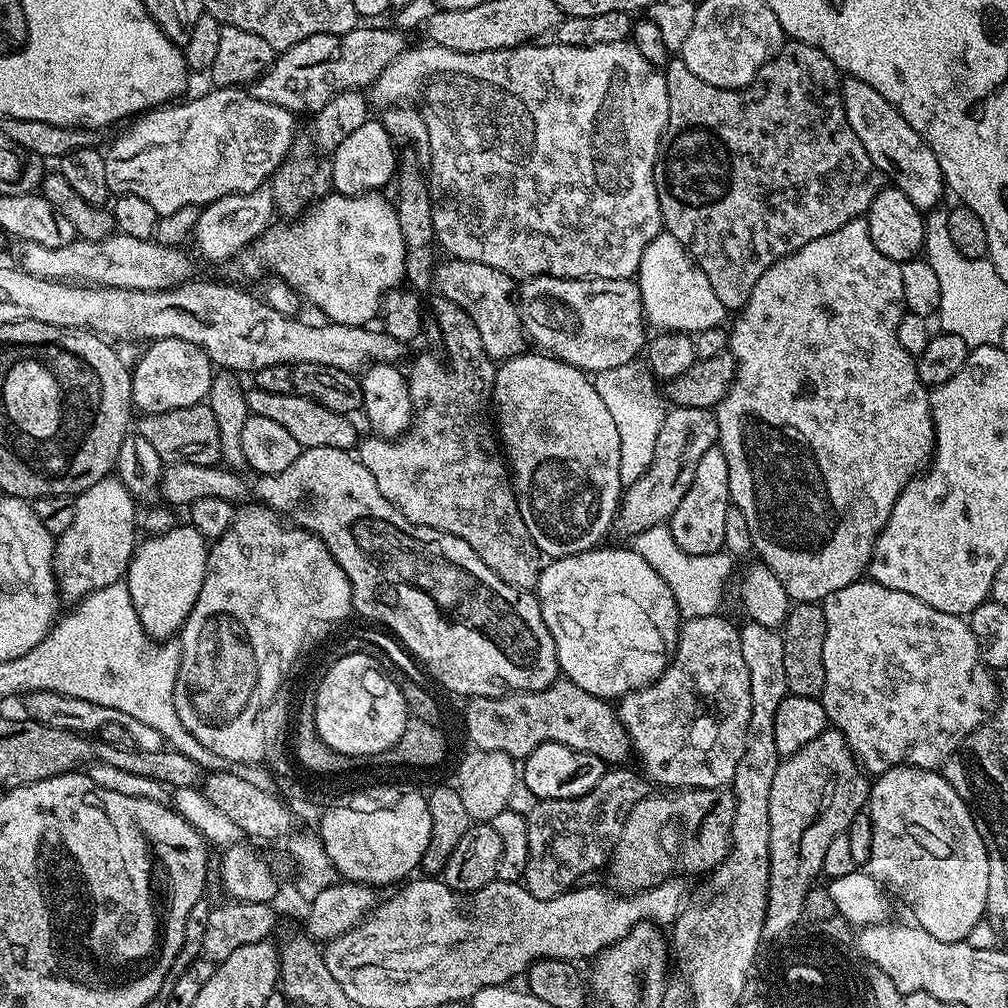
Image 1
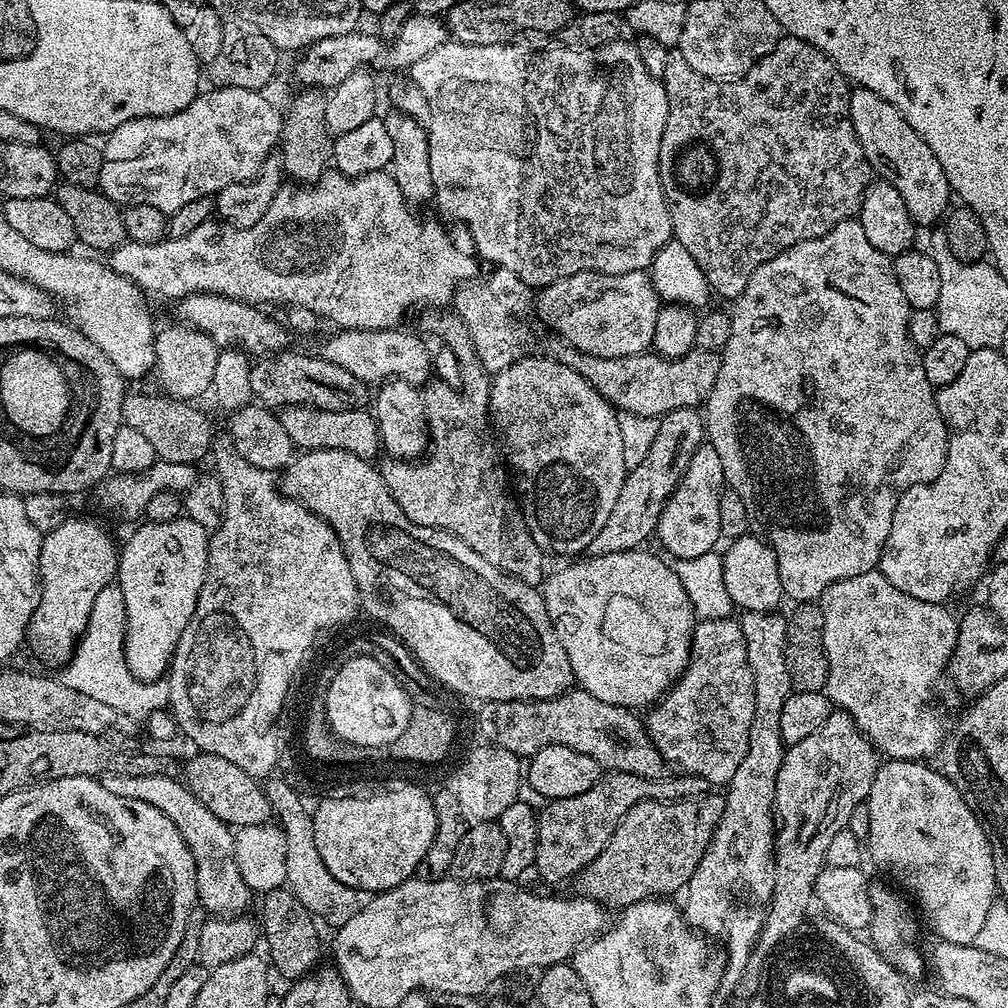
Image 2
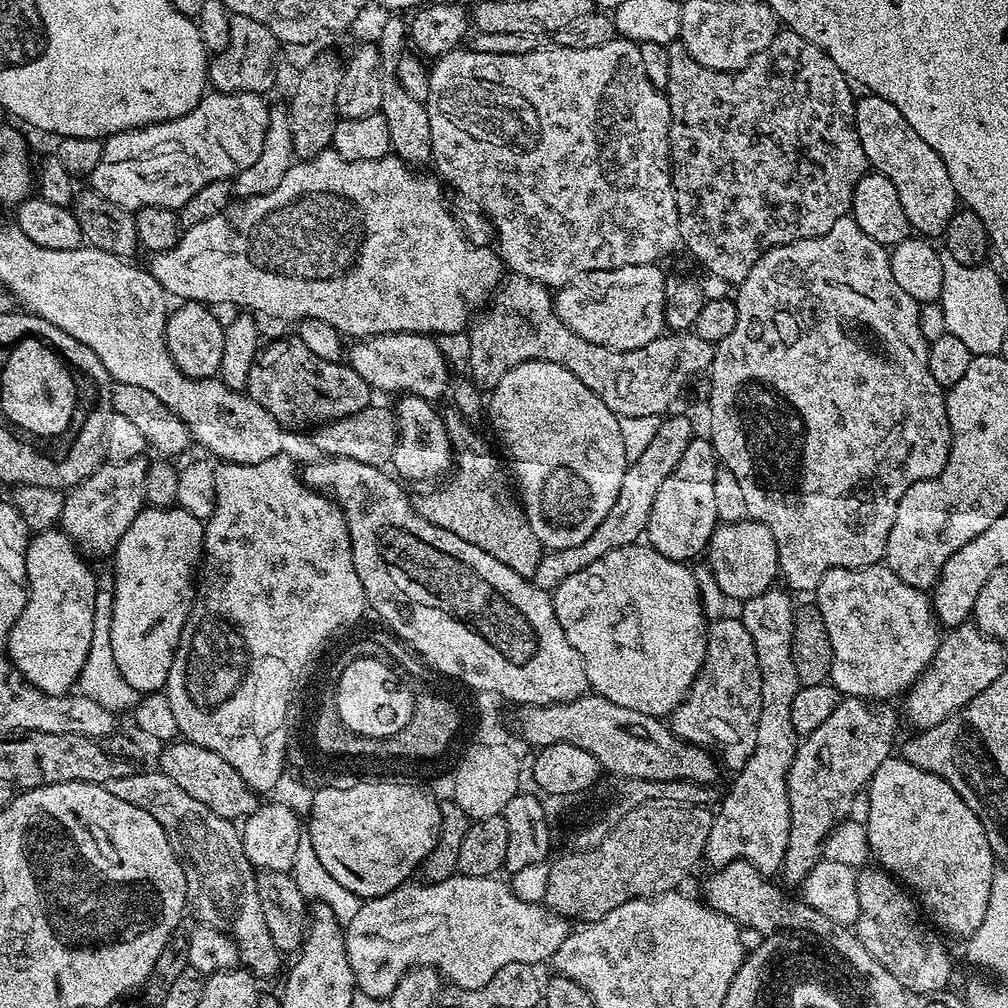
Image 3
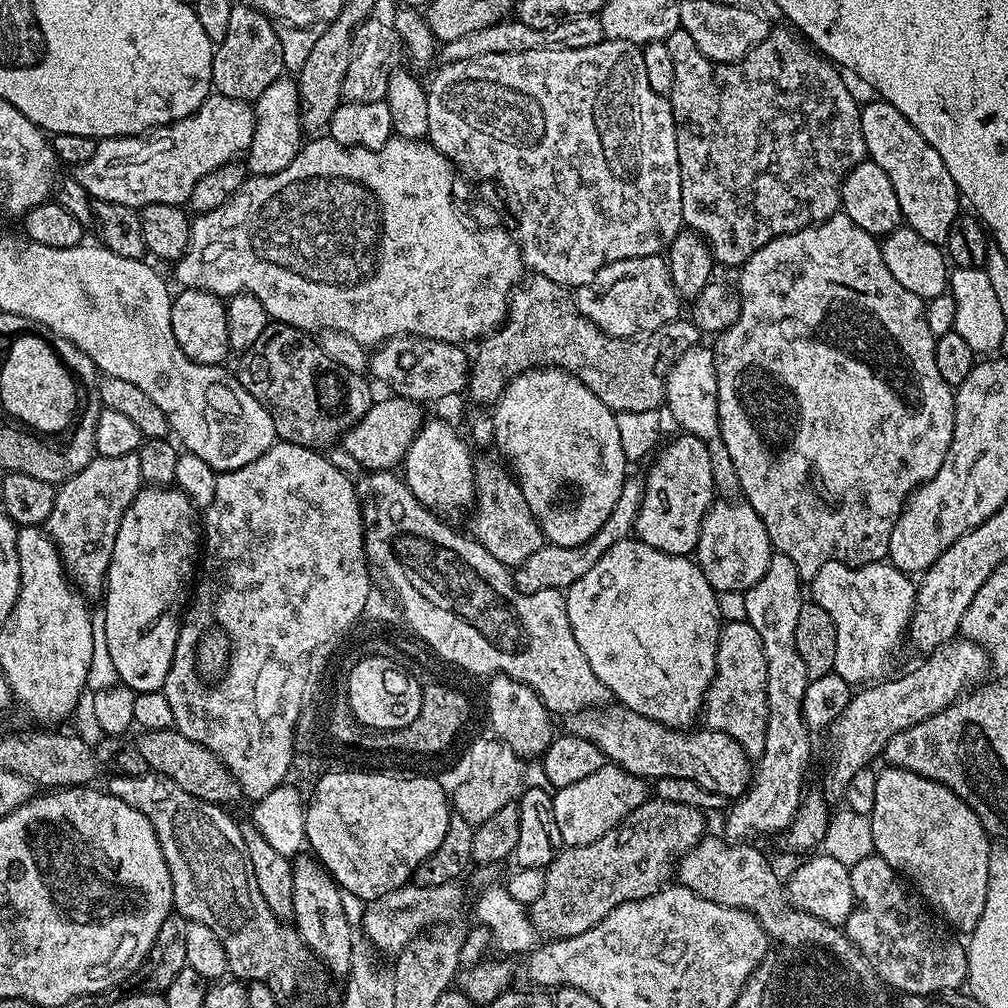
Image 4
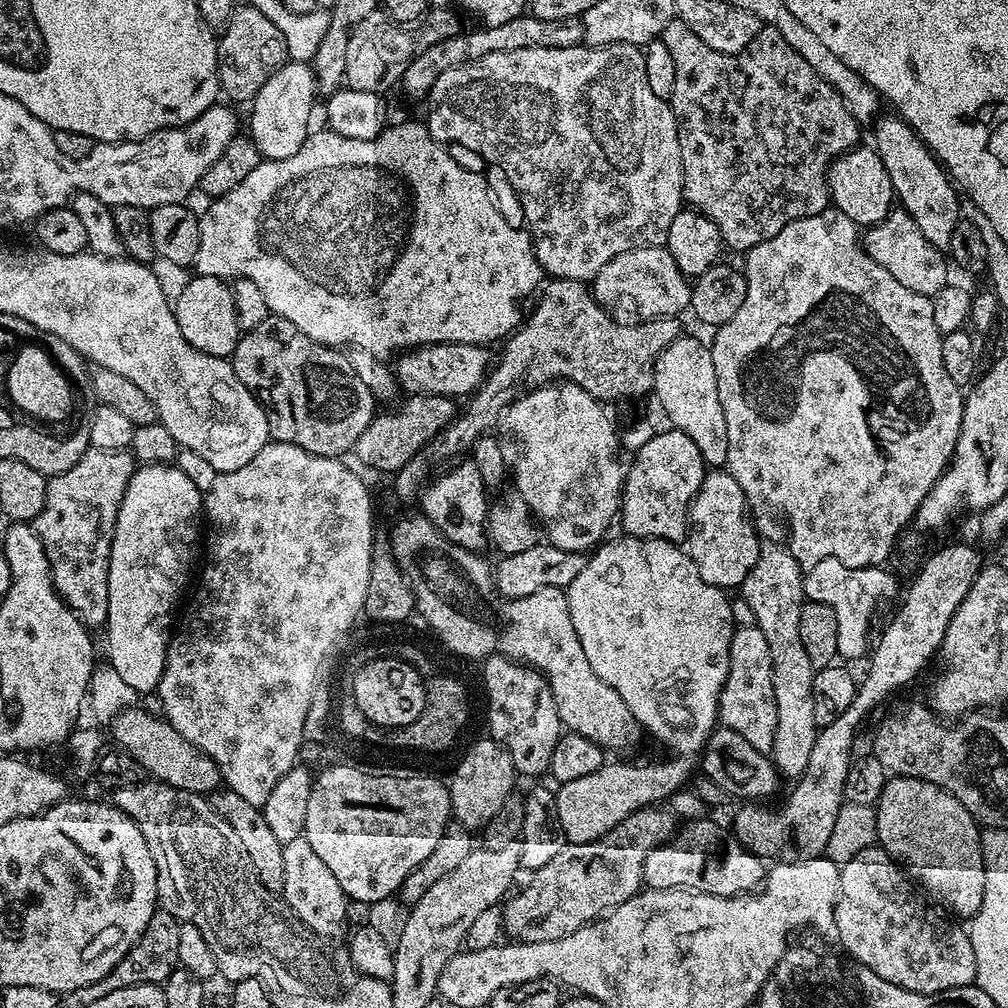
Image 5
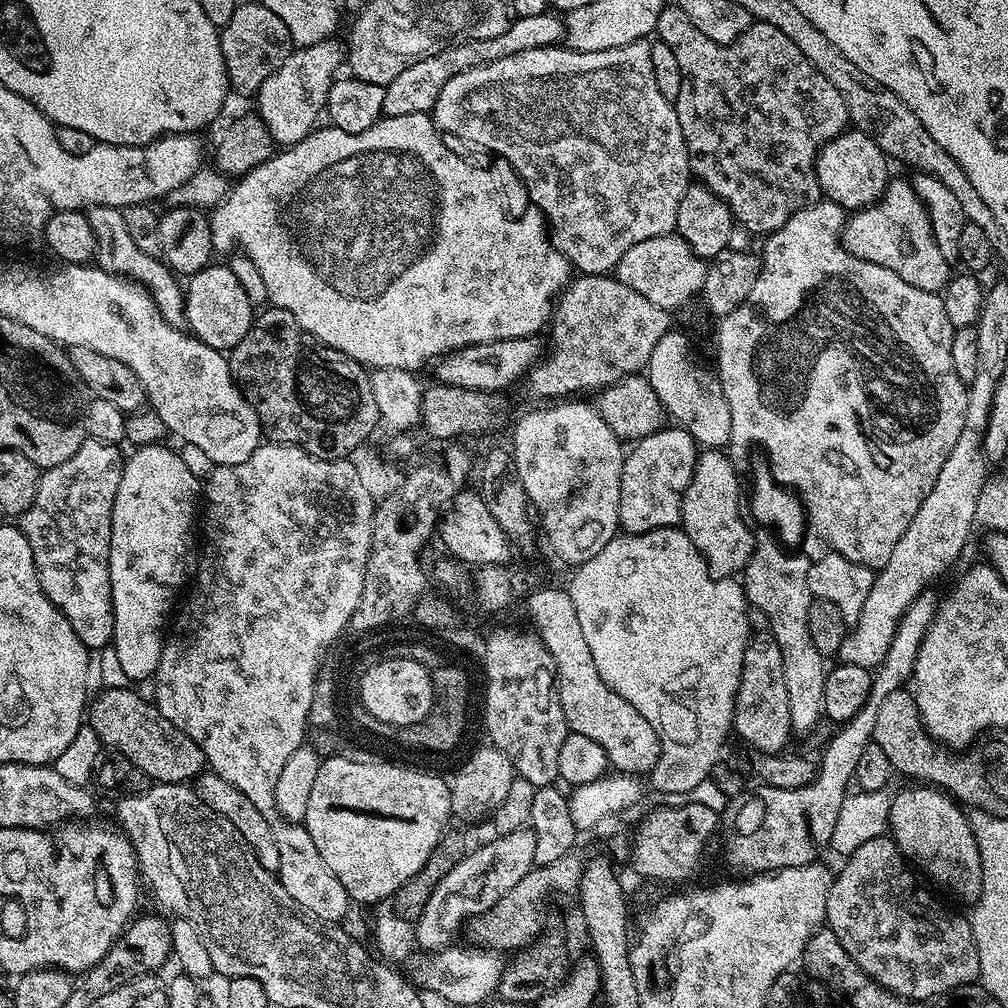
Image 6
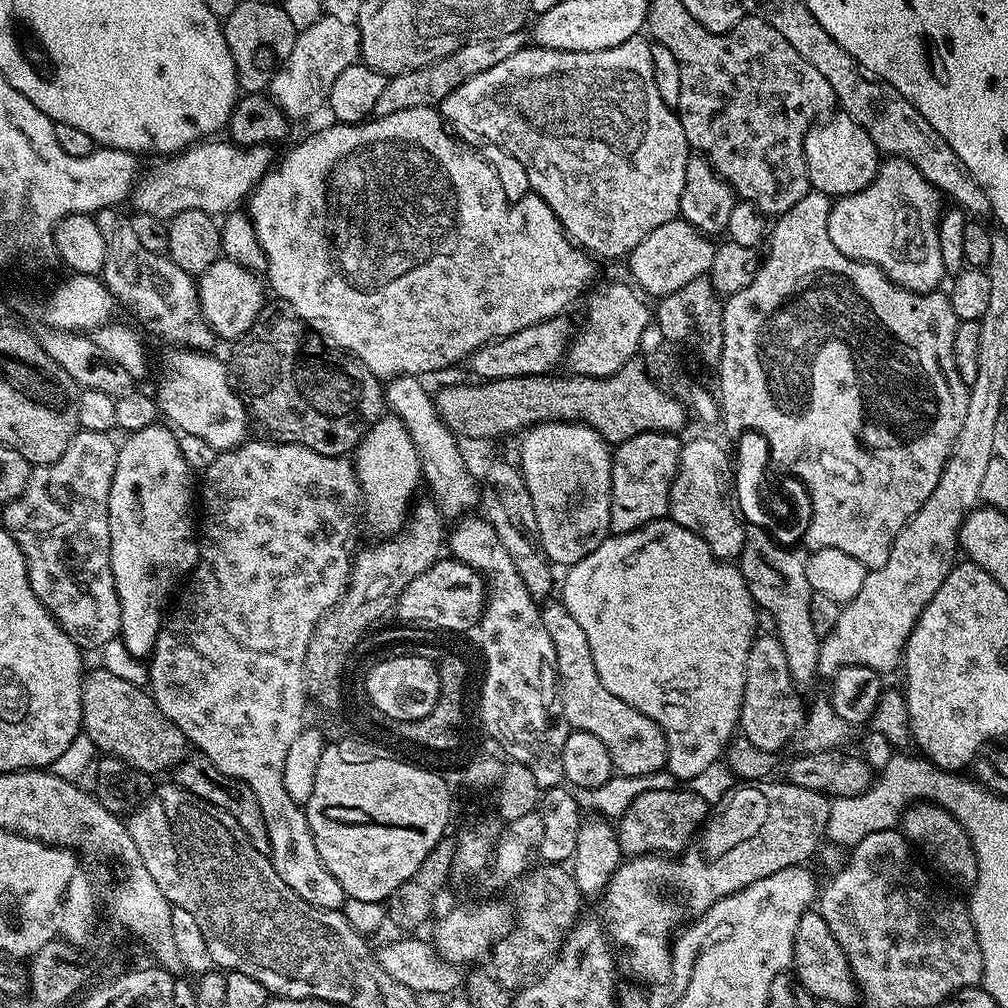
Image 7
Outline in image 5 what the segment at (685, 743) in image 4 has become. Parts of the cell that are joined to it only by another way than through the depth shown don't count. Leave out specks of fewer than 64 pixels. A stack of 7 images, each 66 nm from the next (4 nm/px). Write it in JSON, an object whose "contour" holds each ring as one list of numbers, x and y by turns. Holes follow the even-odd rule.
{"contour":[[723,726,717,727,712,733,708,744,698,760,699,767,704,768,703,775,710,782,714,782,730,798,737,796,740,802,760,802,763,796,772,796,782,783,782,777,776,771,771,755,754,750,742,734,734,734,734,730]]}

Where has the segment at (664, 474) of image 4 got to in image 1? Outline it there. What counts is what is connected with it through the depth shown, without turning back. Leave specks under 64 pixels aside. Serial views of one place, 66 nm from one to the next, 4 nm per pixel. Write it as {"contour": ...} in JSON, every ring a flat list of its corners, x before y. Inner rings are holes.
{"contour":[[714,446,702,454,702,462,698,462,698,471,694,474,694,482,690,482,690,490,686,490,686,498,678,502,678,510,674,510,671,520,667,521,666,526,672,532,674,542,678,542,686,554,714,554,721,551,731,498,730,466,726,466,726,454,722,454,719,446]]}

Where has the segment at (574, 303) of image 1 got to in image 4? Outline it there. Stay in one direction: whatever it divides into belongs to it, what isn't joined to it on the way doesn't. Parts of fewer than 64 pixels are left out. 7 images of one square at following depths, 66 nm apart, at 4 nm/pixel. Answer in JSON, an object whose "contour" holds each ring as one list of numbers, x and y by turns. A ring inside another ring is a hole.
{"contour":[[663,255,610,262,590,282,575,289,576,309,596,328,611,336,639,338,666,326,681,315,682,299,671,280]]}

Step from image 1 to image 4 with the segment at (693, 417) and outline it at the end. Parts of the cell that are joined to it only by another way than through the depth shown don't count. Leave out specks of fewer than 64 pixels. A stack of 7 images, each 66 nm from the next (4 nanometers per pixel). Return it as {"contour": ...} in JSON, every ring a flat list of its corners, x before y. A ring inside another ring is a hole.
{"contour":[[625,479,622,494,618,498,614,510,610,510,610,518,606,518,606,522,602,522,600,529,586,542,582,542,578,546,558,546,545,542,541,548,534,550,534,554,530,554,530,558,526,558,526,562,522,562,514,570,516,589,520,592,566,590,574,582,578,582,578,578,582,578,582,574,589,572,594,567,594,562,598,562,598,558,602,558,602,554,606,554,606,550,610,550,610,546,629,539,636,527,636,515,644,493,643,479,632,479]]}

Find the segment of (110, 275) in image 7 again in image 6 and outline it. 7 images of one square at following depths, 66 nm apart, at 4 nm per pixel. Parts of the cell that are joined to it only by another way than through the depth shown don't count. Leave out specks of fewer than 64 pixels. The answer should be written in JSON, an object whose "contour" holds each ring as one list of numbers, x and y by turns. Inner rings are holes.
{"contour":[[99,204,87,209,86,215,96,239,95,263,116,276,127,276,129,280,135,280,152,295,152,300,158,306,162,318,166,318,166,322,177,326,183,325,185,323,184,288,181,281,163,260,155,256,147,256,142,254,142,250,138,250,136,243,130,239,130,234,126,234,123,211]]}

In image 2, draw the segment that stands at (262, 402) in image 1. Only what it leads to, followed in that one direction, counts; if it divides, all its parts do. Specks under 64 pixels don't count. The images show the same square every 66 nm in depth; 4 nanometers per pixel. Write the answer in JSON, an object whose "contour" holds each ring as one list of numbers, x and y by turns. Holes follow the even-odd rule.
{"contour":[[291,404,279,409,278,415,286,434,290,434,293,445,297,449,313,452,314,450,346,450,350,454,358,454,372,458,381,451,380,431,376,425,376,417,364,408,350,410,318,410,307,408,305,404]]}

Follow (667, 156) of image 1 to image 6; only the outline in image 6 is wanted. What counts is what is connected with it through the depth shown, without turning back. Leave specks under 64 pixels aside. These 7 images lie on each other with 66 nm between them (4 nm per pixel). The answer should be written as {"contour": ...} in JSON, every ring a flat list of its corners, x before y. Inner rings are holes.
{"contour":[[666,6,662,10,662,14,658,14,655,35,662,42,666,42,666,46,670,46,670,50,678,62,678,70,682,70,682,90,678,90,678,98,674,102,674,107,678,114,678,126,682,126,682,138,686,142,691,175,710,189,729,208,733,221,739,227,741,224,748,232,771,234,778,231,794,214,798,214,798,210,821,199,822,193,816,177,816,156,819,154,821,146,849,127,846,102,842,98,842,94,838,94,838,90,834,90,834,85,826,78,822,78,822,74,809,62,806,54,802,54,802,50,798,50,798,46,794,46,794,42,790,42,790,38,786,38,786,34,782,34,782,30,769,24,754,22,734,42,719,44,710,42,710,38,706,38,706,34,702,34,702,30,697,30,694,22,690,22,690,18,686,18,686,14,682,14,680,8]]}

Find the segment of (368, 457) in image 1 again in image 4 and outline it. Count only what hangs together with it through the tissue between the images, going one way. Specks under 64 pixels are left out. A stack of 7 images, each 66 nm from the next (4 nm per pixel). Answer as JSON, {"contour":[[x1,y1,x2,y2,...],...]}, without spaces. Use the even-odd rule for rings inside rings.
{"contour":[[484,460,481,464,479,461,475,465,476,498,474,507,470,512,470,517,472,516,470,535,483,548,490,550,490,554,494,554,494,558,498,558,498,562,502,562,505,568,515,570,522,562,526,562,526,558,530,558,530,554,534,554,534,550,541,548,546,541,544,531,534,518,530,506,526,506,526,498,522,494,519,484,516,483,511,471,503,463,500,464,495,464,492,460]]}

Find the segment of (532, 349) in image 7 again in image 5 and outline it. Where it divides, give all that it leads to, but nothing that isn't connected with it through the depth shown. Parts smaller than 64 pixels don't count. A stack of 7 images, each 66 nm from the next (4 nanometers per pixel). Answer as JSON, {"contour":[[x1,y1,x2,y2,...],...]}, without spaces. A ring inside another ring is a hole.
{"contour":[[423,344,395,357,396,382,408,394,467,398,488,377,494,360,493,353,491,356,488,352,483,344]]}

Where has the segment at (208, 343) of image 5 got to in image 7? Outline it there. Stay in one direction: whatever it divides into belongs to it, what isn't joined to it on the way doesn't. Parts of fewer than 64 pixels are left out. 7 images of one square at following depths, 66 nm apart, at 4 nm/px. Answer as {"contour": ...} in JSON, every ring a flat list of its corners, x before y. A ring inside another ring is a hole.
{"contour":[[225,258,216,260,214,266,210,266,198,277,196,286,204,321,219,339,221,336,231,342,239,341,250,330,250,326,254,326,258,314,264,309,264,288,266,292,265,281,246,266]]}

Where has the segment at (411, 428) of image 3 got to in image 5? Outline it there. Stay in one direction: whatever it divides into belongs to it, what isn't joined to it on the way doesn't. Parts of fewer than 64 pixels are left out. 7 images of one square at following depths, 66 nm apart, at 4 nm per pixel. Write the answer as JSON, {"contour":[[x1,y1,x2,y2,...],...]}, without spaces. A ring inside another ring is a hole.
{"contour":[[464,458,441,472,444,473,441,476,439,473,420,493,419,511,449,543,462,546,471,552,483,553,484,547,487,549,490,544,488,539,490,492,478,472,478,466,471,458]]}

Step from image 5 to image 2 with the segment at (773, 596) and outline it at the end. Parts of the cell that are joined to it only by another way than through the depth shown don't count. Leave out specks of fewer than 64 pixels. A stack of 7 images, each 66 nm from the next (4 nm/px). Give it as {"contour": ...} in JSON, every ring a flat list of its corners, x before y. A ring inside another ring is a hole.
{"contour":[[779,611,744,612,739,617,742,638,746,638,746,658,750,658,750,670,754,674,754,722,750,722,746,758,738,762,738,770,734,770,734,778,723,793,724,813,714,830,708,852,702,854,702,862,698,862,683,893,682,911,688,927,724,943,728,961,725,959,722,964,722,984,730,990,735,989,742,978,765,917,763,911,751,912,736,896,764,906,774,890,778,829,776,783,786,751,781,715,782,706,793,691,790,670,786,670,788,622,780,615]]}

